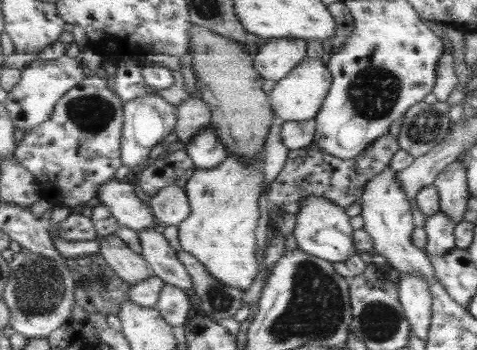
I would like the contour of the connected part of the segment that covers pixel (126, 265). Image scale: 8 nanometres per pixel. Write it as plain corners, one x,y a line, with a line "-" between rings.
110,236
100,239
101,253
115,271
132,286
147,281
153,275
152,267
142,253
131,249
123,239

